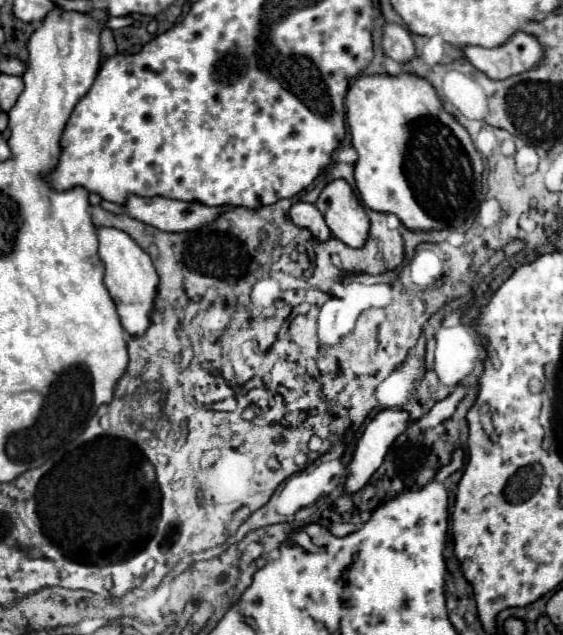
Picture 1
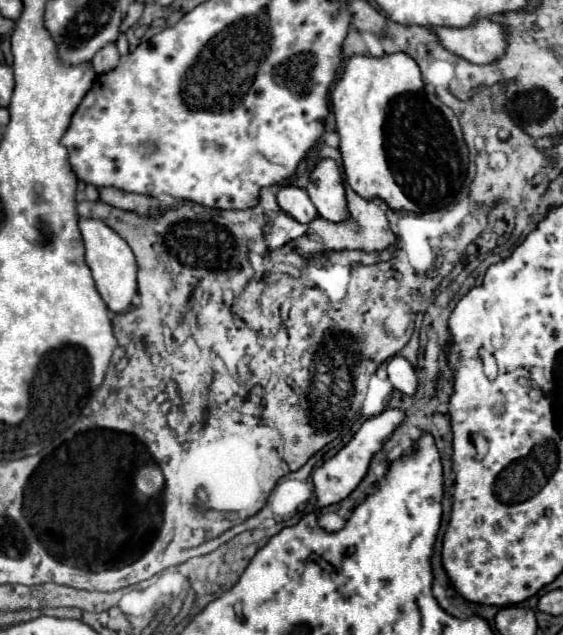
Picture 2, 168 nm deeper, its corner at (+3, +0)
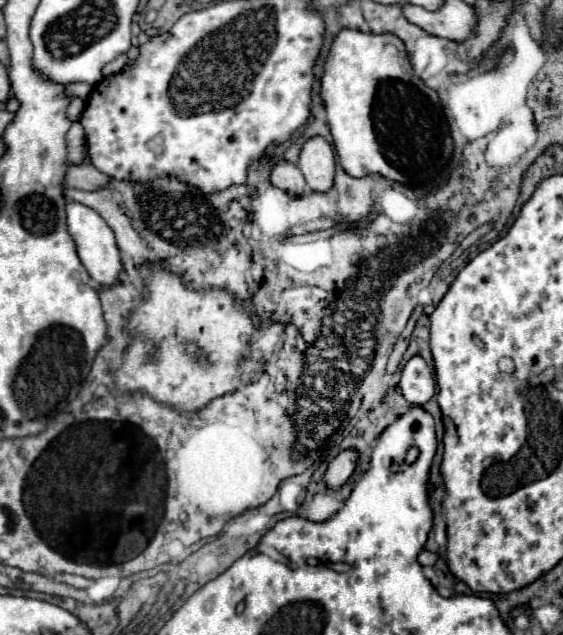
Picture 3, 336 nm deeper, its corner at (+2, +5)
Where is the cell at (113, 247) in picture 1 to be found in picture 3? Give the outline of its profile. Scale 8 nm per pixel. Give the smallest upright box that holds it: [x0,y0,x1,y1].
[66,202,122,286]

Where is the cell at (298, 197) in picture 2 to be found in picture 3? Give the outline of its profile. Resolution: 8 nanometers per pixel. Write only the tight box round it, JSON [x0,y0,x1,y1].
[270,160,306,196]

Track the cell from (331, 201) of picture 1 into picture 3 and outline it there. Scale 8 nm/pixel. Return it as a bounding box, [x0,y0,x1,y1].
[298,136,334,192]

